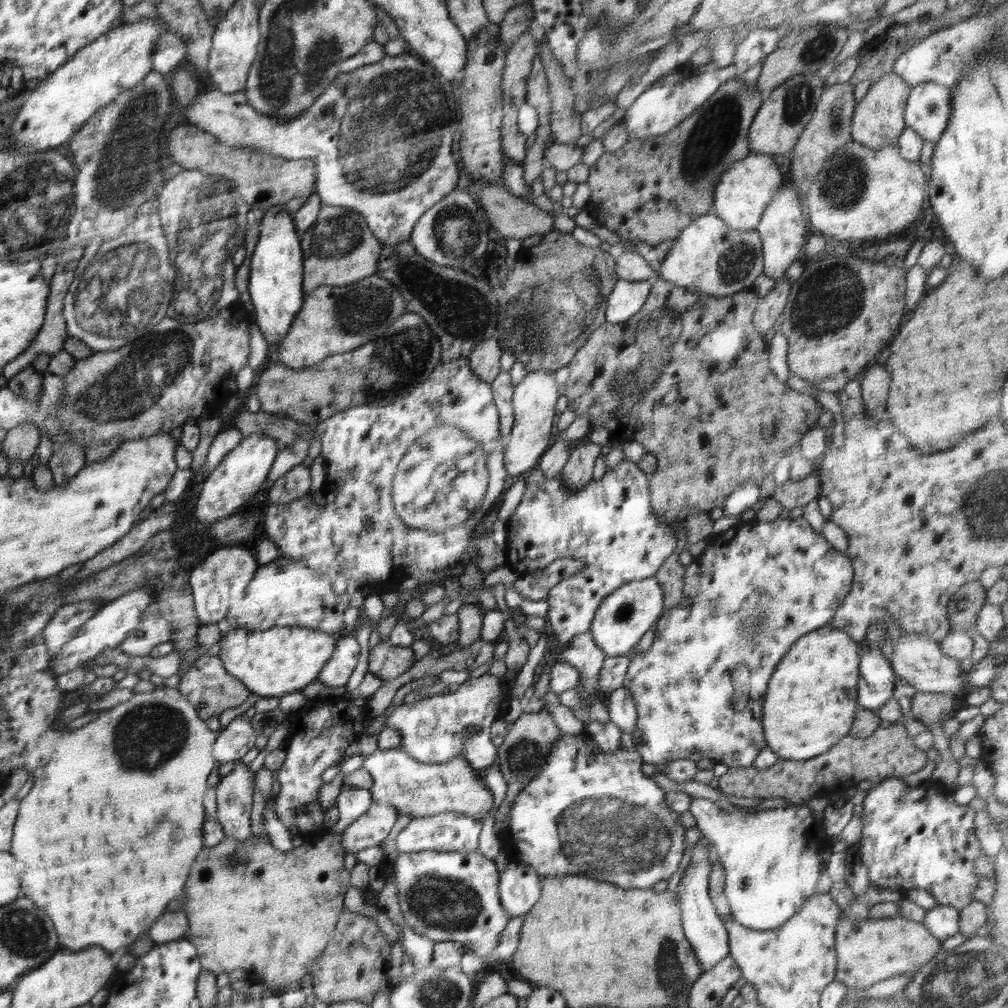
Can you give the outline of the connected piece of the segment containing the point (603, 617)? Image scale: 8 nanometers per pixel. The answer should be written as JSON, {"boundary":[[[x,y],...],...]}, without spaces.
{"boundary":[[[654,575],[633,580],[618,588],[600,604],[589,628],[594,642],[608,657],[627,655],[652,628],[664,610],[664,592]]]}

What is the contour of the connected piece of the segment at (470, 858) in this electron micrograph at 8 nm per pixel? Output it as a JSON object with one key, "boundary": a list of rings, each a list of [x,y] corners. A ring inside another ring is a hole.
{"boundary":[[[427,850],[400,852],[394,861],[394,868],[385,866],[384,880],[385,883],[392,880],[396,884],[400,910],[413,932],[423,934],[433,942],[460,942],[465,948],[484,958],[500,943],[501,934],[511,919],[500,903],[499,875],[494,861],[482,856],[480,850],[474,852]]]}

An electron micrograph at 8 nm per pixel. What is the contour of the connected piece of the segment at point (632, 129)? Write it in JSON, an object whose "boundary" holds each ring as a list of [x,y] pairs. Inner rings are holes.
{"boundary":[[[734,65],[722,67],[714,72],[704,72],[700,76],[692,76],[688,80],[678,82],[672,92],[664,90],[661,79],[655,80],[626,110],[622,123],[629,134],[629,140],[645,139],[648,136],[658,136],[670,132],[682,121],[687,120],[698,108],[702,107],[717,90],[728,80],[739,77]]]}

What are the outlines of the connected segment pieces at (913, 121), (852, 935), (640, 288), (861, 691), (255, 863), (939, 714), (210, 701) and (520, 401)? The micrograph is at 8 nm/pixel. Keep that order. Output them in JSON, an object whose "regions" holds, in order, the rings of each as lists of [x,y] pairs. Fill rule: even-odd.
{"regions":[[[[935,82],[916,84],[905,107],[905,124],[924,140],[938,142],[950,121],[952,89]]],[[[890,916],[888,918],[866,918],[866,920],[846,920],[842,918],[835,931],[835,950],[837,953],[837,972],[835,980],[844,982],[850,990],[868,989],[876,982],[909,973],[918,973],[930,960],[940,952],[943,942],[935,938],[926,929],[926,925],[902,916]]],[[[618,280],[605,303],[605,323],[618,324],[635,315],[646,302],[655,280]]],[[[864,650],[860,654],[858,666],[857,704],[861,709],[877,711],[896,694],[898,677],[894,674],[890,660],[878,650]]],[[[253,830],[244,842],[228,834],[220,844],[204,848],[192,864],[184,892],[189,926],[184,939],[194,944],[201,968],[216,975],[246,970],[252,984],[266,983],[274,991],[288,984],[302,987],[303,978],[309,975],[313,963],[332,939],[344,909],[345,894],[350,886],[344,856],[342,833],[332,831],[321,832],[312,842],[298,842],[285,853],[272,846],[268,835],[256,837]]],[[[915,691],[910,702],[915,718],[925,724],[948,720],[956,712],[952,693]]],[[[202,654],[194,660],[194,664],[190,668],[186,668],[186,672],[179,672],[179,674],[178,691],[194,705],[198,717],[204,720],[211,716],[219,717],[227,708],[237,707],[251,693],[241,680],[226,671],[219,655]]],[[[528,371],[526,376],[514,386],[512,408],[514,424],[505,439],[505,456],[503,459],[509,477],[523,477],[537,467],[539,459],[548,451],[552,440],[552,428],[556,425],[556,400],[561,395],[561,385],[552,371]]]]}

